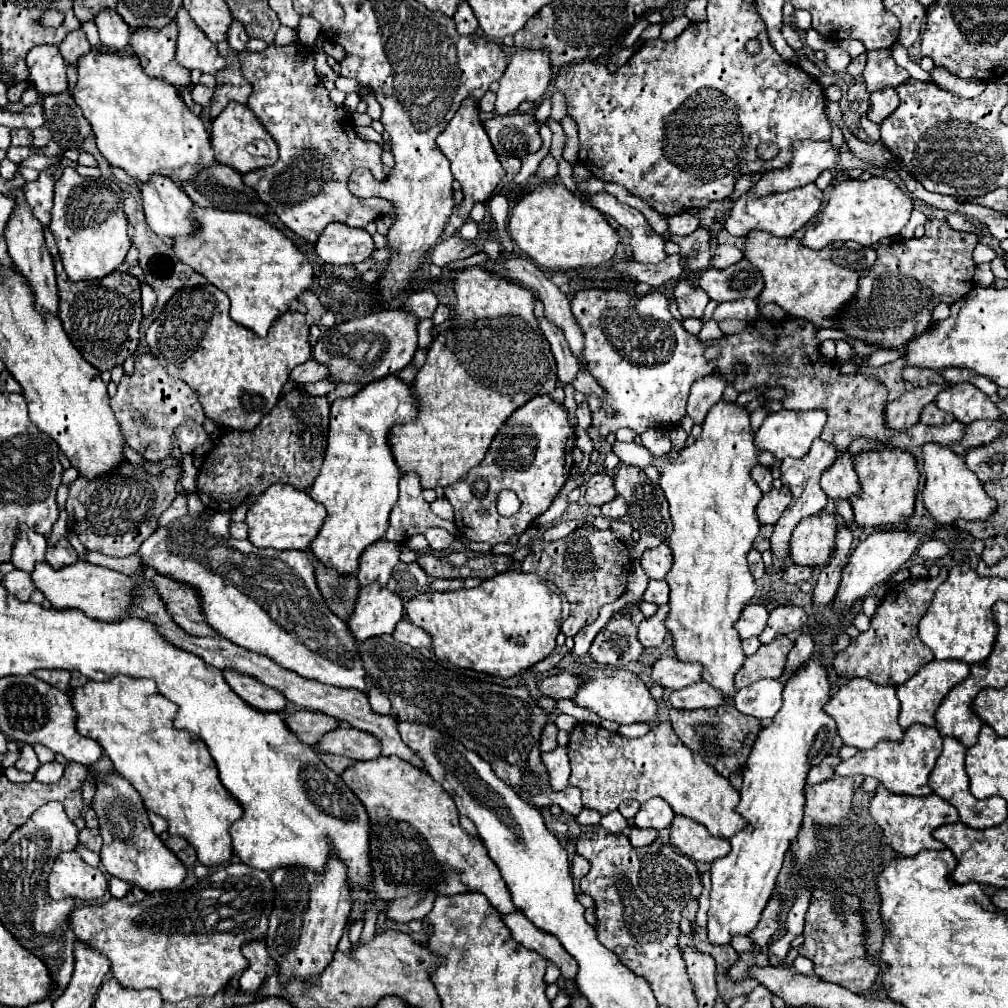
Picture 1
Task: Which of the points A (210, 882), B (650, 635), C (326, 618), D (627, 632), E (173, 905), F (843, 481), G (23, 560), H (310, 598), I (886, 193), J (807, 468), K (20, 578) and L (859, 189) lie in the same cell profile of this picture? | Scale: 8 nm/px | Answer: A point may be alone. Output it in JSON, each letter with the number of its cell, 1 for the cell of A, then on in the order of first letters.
{"A":1,"B":2,"C":3,"D":4,"E":1,"F":5,"G":6,"H":3,"I":7,"J":8,"K":9,"L":7}

